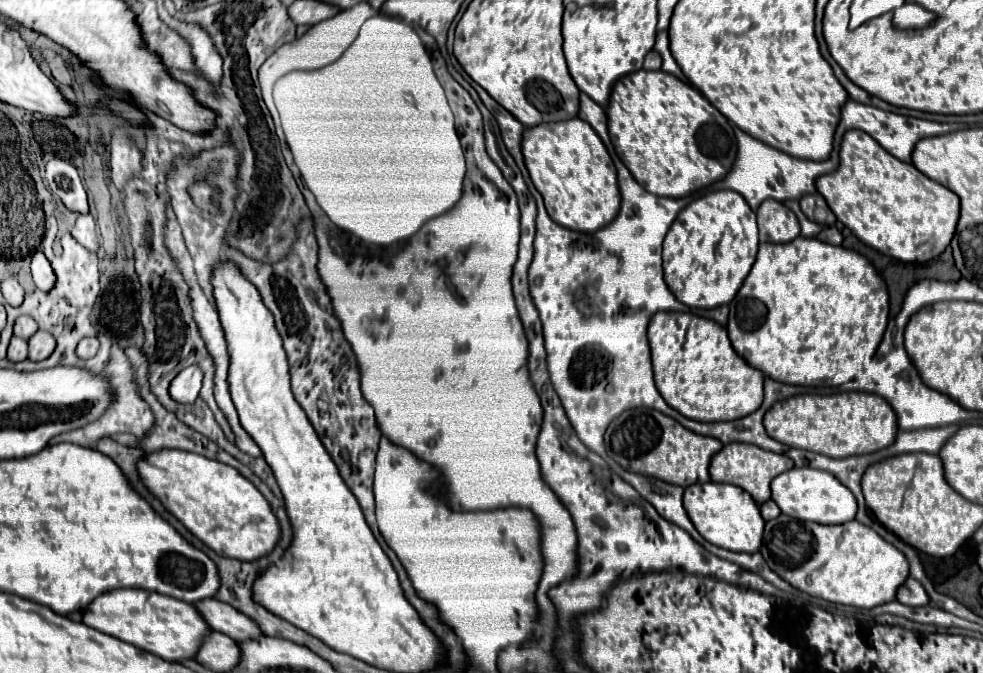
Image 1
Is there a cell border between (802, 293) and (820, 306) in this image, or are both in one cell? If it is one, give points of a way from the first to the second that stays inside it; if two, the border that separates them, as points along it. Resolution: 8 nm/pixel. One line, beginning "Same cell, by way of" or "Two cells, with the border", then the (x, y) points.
Same cell, by way of (817, 304)

